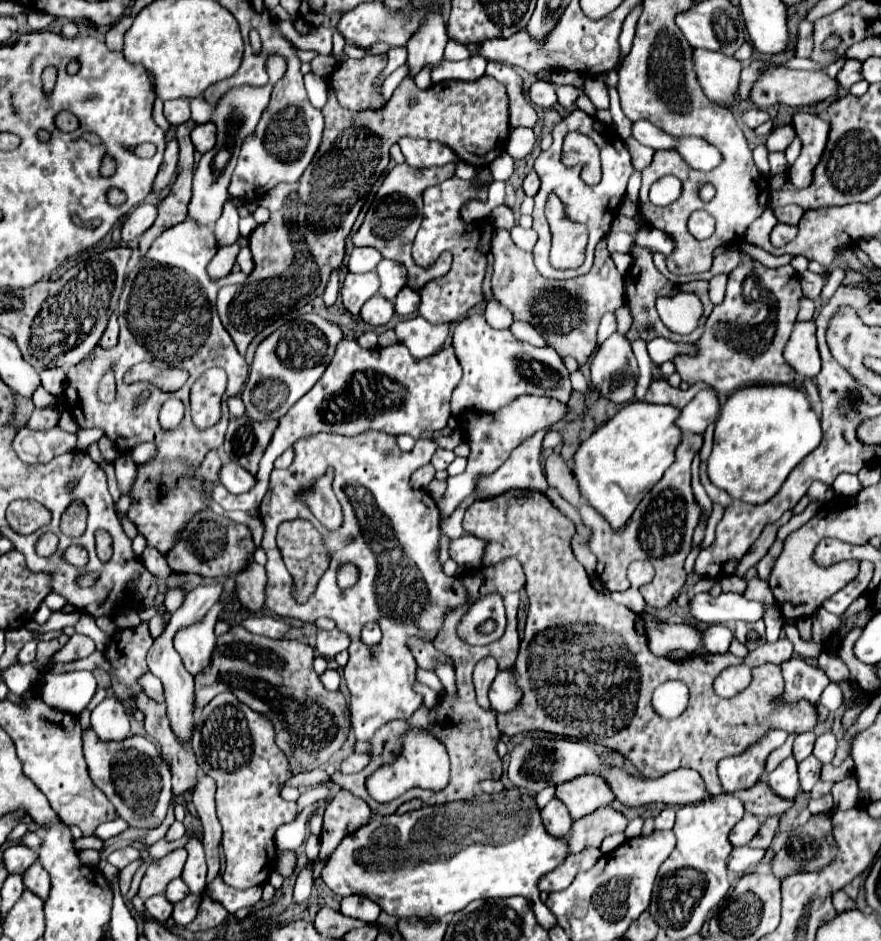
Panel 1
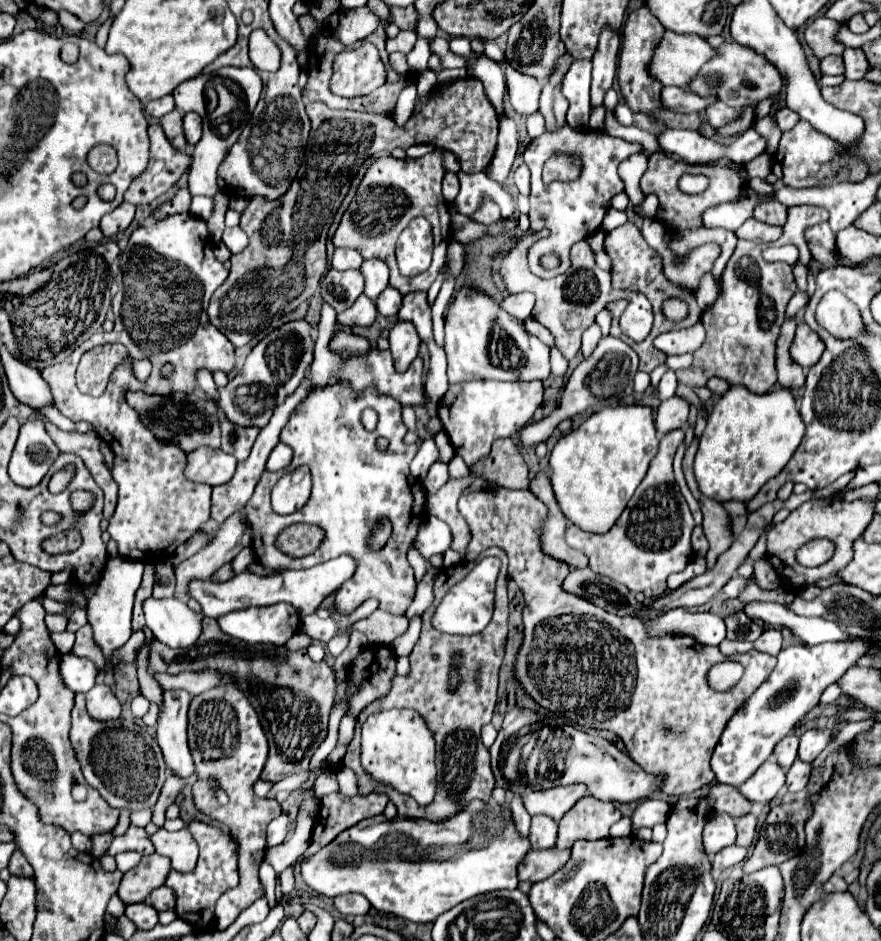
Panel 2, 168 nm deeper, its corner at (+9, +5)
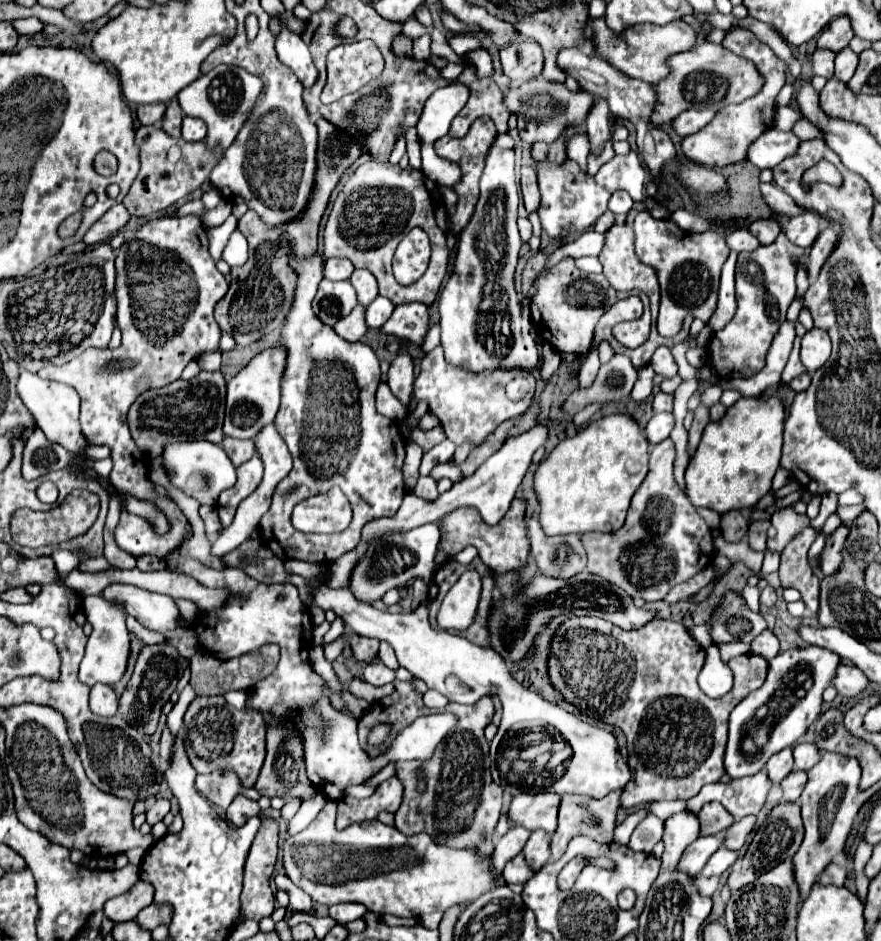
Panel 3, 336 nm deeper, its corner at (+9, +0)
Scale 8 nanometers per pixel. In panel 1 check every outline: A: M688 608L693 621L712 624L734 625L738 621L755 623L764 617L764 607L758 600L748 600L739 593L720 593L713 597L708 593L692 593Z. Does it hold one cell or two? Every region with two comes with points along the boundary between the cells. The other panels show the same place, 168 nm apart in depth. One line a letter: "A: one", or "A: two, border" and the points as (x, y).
A: one

